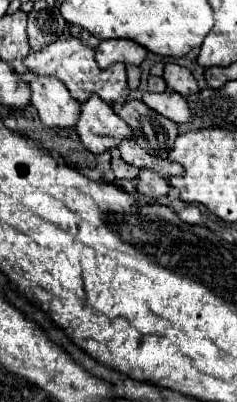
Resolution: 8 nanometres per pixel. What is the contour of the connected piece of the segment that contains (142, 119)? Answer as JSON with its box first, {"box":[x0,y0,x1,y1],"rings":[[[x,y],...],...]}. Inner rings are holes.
{"box":[113,100,179,160],"rings":[[[139,100],[119,104],[113,110],[131,126],[135,134],[135,142],[139,142],[139,146],[145,152],[157,158],[165,158],[165,160],[169,158],[169,152],[173,150],[173,142],[179,134],[179,126],[175,122],[153,112]]]}

